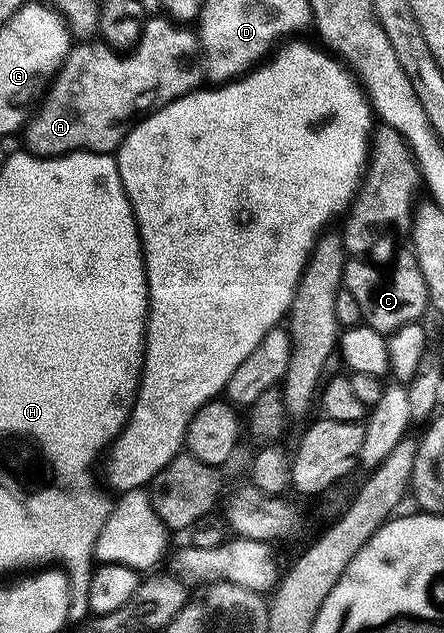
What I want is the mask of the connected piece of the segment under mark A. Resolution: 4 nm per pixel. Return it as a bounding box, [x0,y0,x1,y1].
[24,18,204,156]

